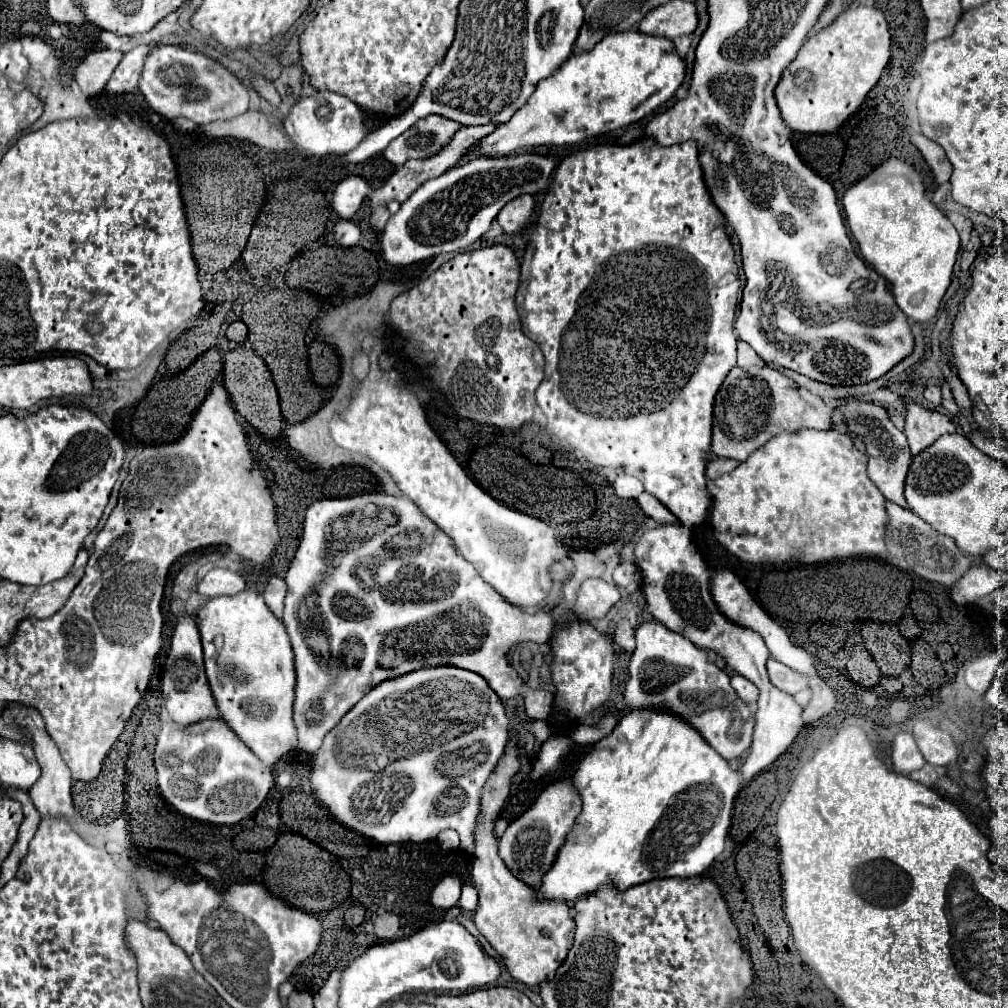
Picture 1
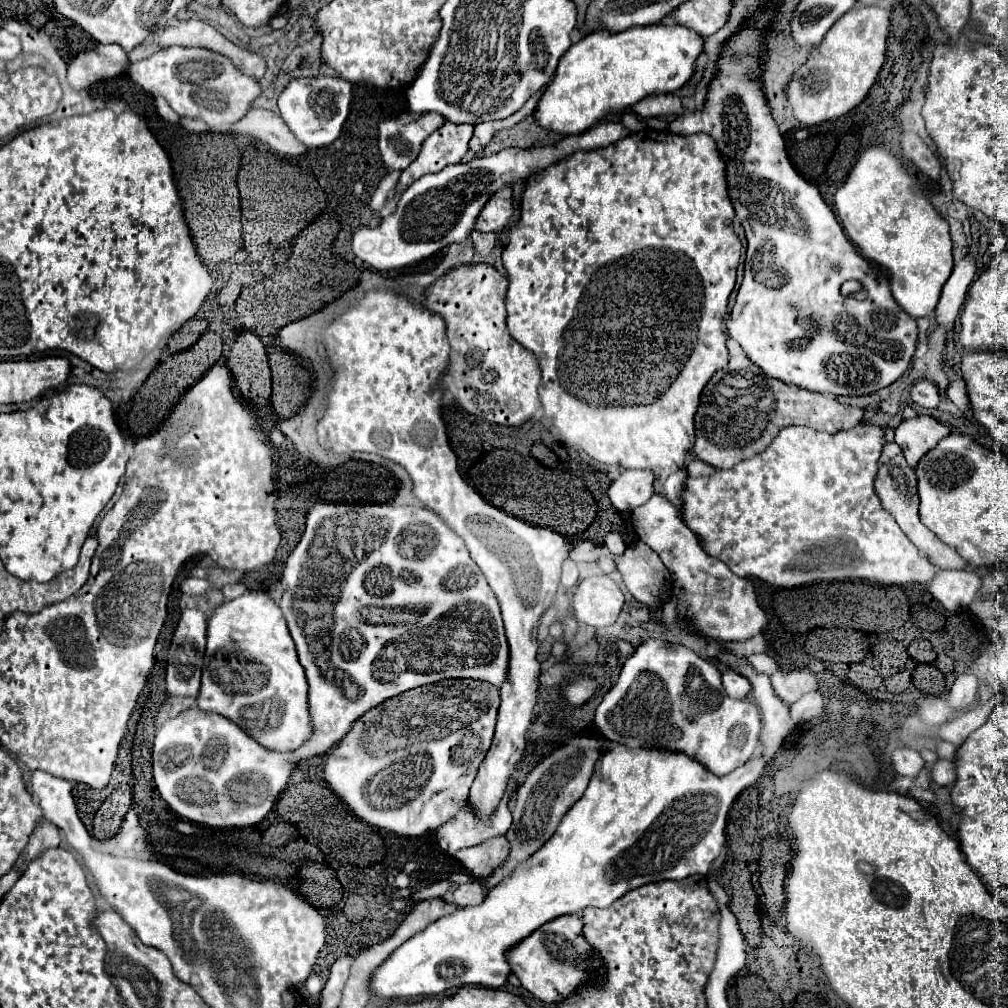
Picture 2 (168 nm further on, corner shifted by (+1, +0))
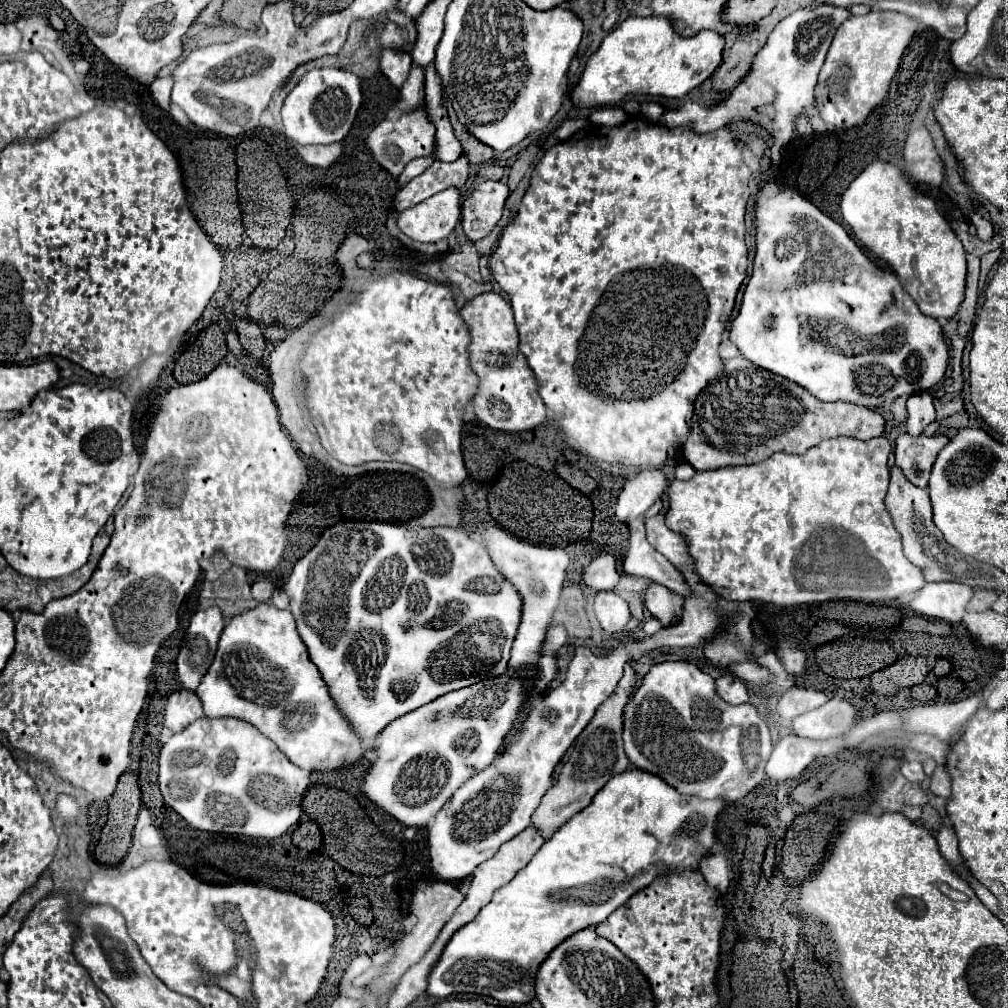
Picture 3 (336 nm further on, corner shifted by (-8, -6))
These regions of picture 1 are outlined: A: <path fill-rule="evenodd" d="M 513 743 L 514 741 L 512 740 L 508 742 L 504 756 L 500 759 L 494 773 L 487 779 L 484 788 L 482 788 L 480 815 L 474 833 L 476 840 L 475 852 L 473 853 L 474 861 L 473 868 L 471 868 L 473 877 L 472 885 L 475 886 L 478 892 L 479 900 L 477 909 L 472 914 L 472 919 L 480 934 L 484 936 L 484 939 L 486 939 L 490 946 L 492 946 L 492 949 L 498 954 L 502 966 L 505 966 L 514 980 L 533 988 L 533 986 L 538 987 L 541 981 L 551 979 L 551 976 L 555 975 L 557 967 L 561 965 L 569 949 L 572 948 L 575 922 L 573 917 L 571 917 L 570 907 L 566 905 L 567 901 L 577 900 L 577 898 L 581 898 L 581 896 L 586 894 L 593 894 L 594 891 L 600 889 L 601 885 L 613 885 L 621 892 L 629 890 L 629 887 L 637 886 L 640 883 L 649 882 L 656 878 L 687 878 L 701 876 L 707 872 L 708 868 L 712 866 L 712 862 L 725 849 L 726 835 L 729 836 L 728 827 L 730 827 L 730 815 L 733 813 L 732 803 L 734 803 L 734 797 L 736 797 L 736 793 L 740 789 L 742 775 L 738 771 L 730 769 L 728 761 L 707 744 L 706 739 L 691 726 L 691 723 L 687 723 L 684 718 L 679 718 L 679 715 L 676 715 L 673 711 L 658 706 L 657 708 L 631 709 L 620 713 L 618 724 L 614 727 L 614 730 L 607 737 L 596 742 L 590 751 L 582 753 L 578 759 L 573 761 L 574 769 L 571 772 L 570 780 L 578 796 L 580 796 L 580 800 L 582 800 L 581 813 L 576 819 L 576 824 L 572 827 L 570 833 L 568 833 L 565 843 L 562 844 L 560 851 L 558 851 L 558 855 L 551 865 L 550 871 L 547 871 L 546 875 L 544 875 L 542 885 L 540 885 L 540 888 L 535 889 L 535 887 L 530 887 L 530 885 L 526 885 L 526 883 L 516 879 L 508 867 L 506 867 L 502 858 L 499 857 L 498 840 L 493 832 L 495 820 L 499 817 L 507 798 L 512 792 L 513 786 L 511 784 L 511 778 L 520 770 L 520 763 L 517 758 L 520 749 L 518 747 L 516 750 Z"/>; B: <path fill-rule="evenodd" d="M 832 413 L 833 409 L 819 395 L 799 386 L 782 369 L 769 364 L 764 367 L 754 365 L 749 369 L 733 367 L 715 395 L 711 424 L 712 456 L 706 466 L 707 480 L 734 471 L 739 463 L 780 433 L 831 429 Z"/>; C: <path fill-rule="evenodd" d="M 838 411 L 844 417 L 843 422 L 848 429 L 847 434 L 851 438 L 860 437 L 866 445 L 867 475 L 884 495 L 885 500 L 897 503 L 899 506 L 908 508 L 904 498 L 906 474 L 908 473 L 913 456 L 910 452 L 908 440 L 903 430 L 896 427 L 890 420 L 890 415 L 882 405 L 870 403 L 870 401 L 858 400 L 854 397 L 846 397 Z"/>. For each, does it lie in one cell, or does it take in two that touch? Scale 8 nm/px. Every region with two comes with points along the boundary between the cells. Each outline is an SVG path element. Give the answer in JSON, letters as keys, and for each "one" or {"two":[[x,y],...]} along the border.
{"A":{"two":[[536,889],[536,894],[540,898],[562,899],[565,902]]},"B":{"two":[[712,455],[734,458],[739,462]]},"C":"one"}

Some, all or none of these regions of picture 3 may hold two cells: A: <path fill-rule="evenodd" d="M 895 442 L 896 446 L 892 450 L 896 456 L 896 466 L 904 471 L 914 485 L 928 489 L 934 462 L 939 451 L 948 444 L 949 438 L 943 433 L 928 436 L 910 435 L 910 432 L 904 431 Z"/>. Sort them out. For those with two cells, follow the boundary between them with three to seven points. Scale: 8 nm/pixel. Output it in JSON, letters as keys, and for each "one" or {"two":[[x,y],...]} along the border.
{"A":"one"}

